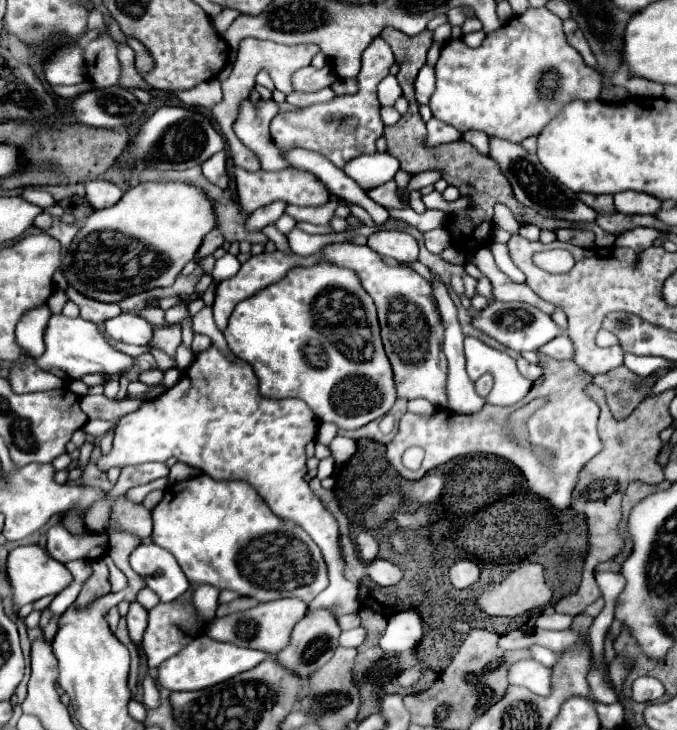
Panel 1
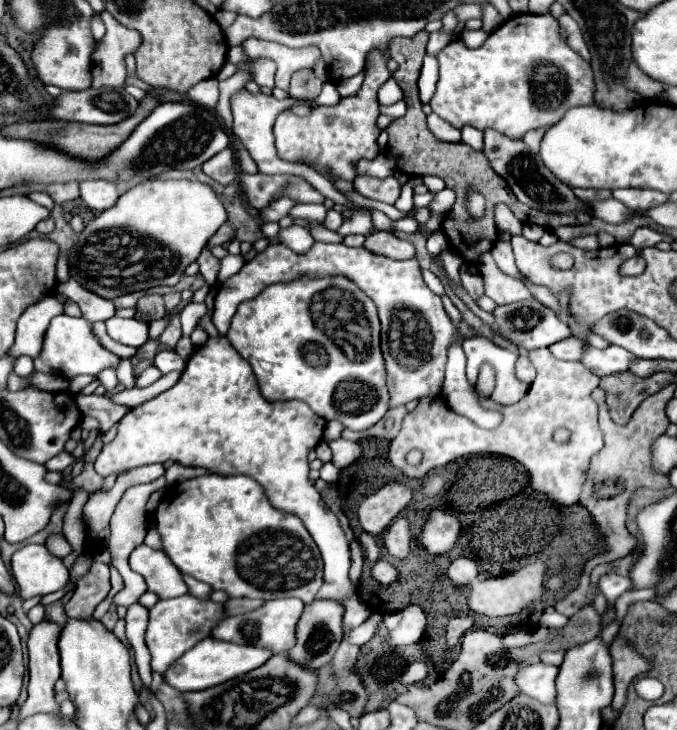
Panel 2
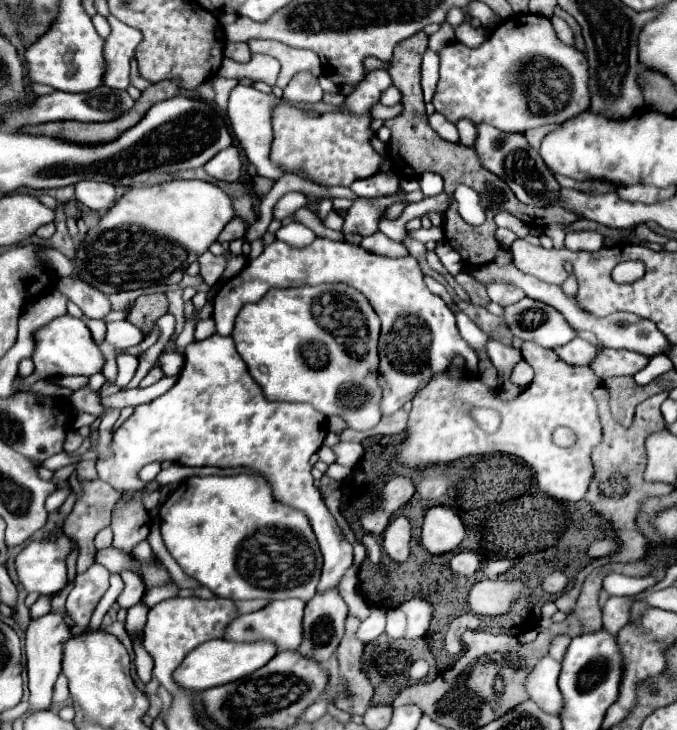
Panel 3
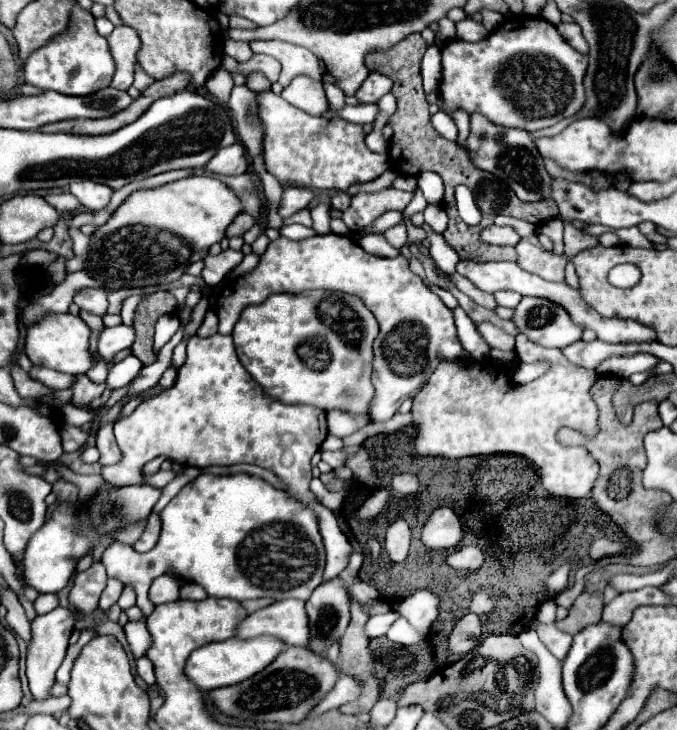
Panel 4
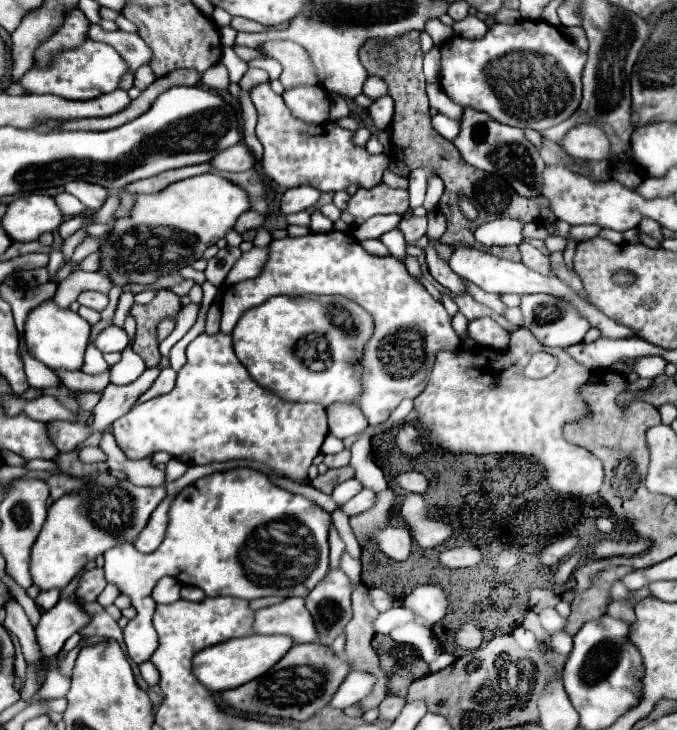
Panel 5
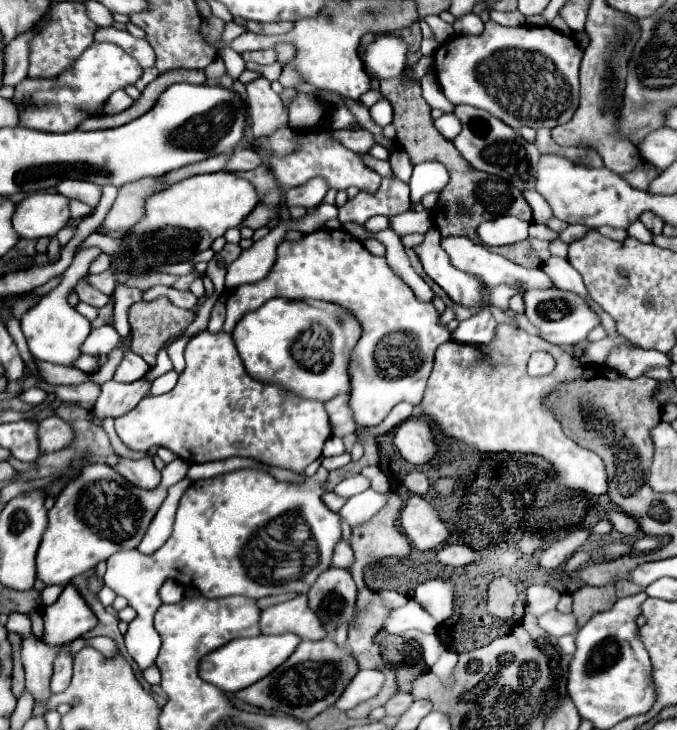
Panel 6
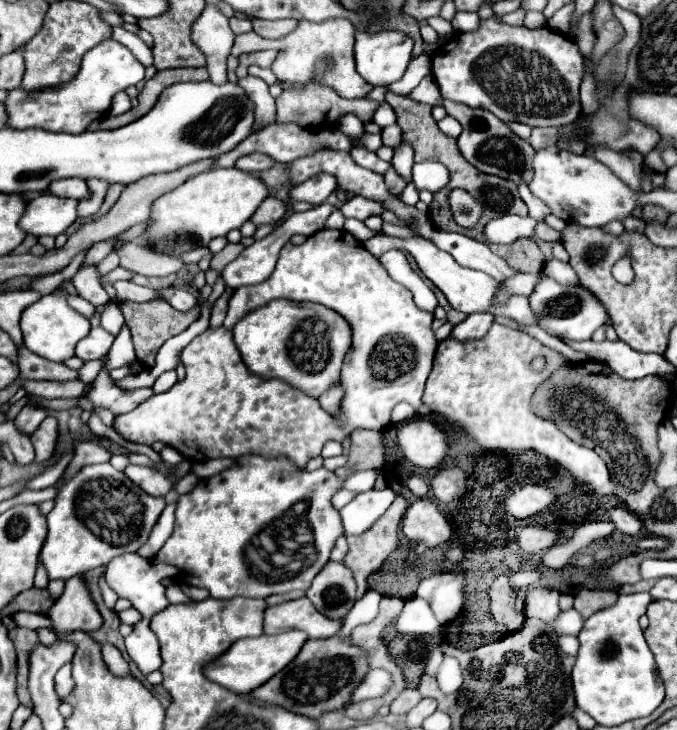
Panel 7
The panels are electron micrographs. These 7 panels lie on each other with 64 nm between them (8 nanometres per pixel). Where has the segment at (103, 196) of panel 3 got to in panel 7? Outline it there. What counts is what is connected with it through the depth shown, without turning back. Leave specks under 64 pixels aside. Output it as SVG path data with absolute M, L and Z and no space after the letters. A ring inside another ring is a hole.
M60 178L48 186L48 192L54 196L82 200L88 196L88 186L86 186L86 180L82 180L82 178Z

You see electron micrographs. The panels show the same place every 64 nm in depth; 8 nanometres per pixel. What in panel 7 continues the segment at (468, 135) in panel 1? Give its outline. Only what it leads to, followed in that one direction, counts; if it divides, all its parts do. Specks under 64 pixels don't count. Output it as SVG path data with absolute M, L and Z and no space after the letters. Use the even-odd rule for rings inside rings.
M424 76L422 82L408 94L410 100L420 102L420 104L430 104L430 106L438 106L440 104L440 92L438 86L434 82L432 76Z

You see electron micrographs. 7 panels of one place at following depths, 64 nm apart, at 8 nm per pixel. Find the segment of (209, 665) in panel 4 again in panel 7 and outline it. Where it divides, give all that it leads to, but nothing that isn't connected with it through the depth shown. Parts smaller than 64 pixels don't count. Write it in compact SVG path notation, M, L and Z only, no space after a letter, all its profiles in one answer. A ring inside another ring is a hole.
M288 630L284 634L268 636L262 634L258 638L242 638L230 646L230 650L220 656L216 662L212 662L204 672L212 682L218 682L220 686L238 692L238 694L250 694L252 690L266 684L272 676L276 676L280 670L284 670L302 650L306 644L308 634L302 630Z

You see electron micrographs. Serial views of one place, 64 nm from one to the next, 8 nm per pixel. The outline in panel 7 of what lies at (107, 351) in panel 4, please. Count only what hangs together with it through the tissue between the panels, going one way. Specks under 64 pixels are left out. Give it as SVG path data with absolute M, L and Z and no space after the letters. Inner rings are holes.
M92 328L90 334L82 339L75 348L75 356L83 361L91 361L92 358L104 356L114 342L114 336L108 334L104 328Z

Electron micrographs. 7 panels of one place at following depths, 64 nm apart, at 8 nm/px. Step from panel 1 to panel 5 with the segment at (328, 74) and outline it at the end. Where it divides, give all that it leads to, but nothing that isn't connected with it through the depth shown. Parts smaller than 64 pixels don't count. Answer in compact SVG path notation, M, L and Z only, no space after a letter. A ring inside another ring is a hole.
M300 86L300 88L292 88L286 90L284 94L284 102L290 108L290 112L304 122L314 122L314 124L322 124L328 120L328 96L320 86Z

